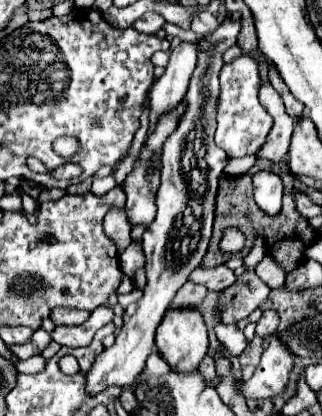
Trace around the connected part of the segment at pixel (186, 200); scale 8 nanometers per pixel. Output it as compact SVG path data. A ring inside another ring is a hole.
M228 18L220 24L218 30L206 36L204 42L198 42L200 54L196 70L190 78L190 86L186 92L188 110L180 120L178 130L164 144L162 154L162 184L158 190L158 212L152 224L146 228L142 244L146 254L146 288L144 296L130 304L124 314L122 332L116 336L112 348L106 348L96 356L92 368L86 372L86 394L96 396L110 386L130 386L136 376L144 370L146 358L154 350L154 332L176 296L176 290L188 280L190 272L200 266L208 242L212 236L212 220L216 210L216 194L222 170L228 162L224 150L214 144L216 132L216 98L218 98L218 72L222 62L222 54L236 44L236 36L240 32L240 22ZM190 210L192 218L186 218L184 212Z

